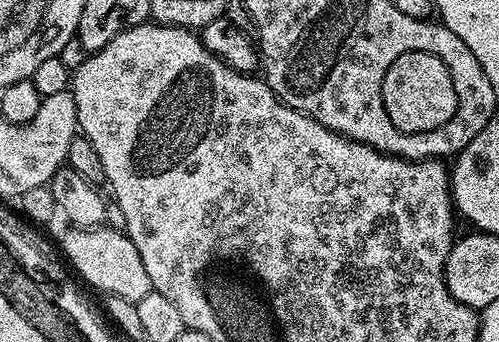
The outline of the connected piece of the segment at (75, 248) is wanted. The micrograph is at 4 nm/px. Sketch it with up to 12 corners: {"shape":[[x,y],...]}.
{"shape":[[76,227],[69,263],[100,293],[150,291],[143,257],[124,231]]}

